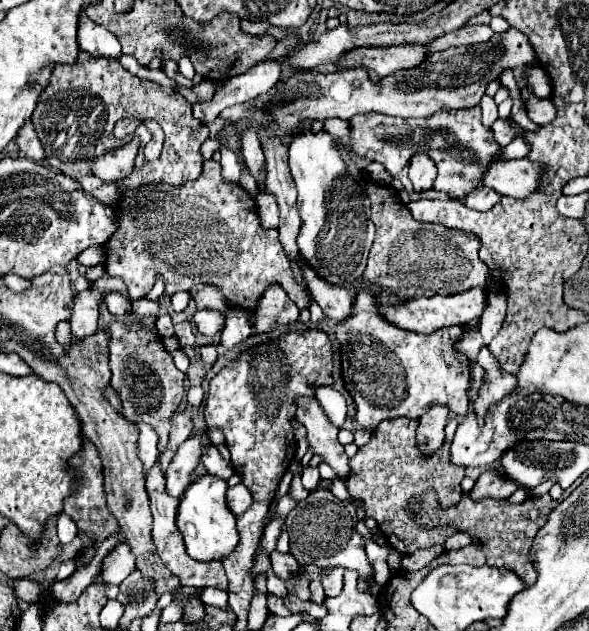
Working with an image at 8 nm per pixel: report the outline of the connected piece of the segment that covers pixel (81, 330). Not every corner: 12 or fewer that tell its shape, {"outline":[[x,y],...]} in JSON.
{"outline":[[104,273],[74,297],[70,325],[76,339],[96,333],[100,303],[126,285]]}

